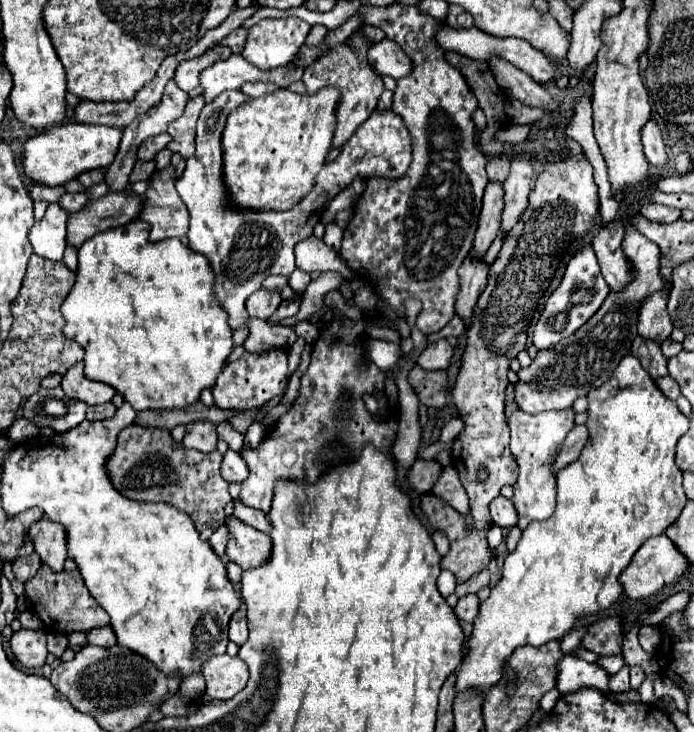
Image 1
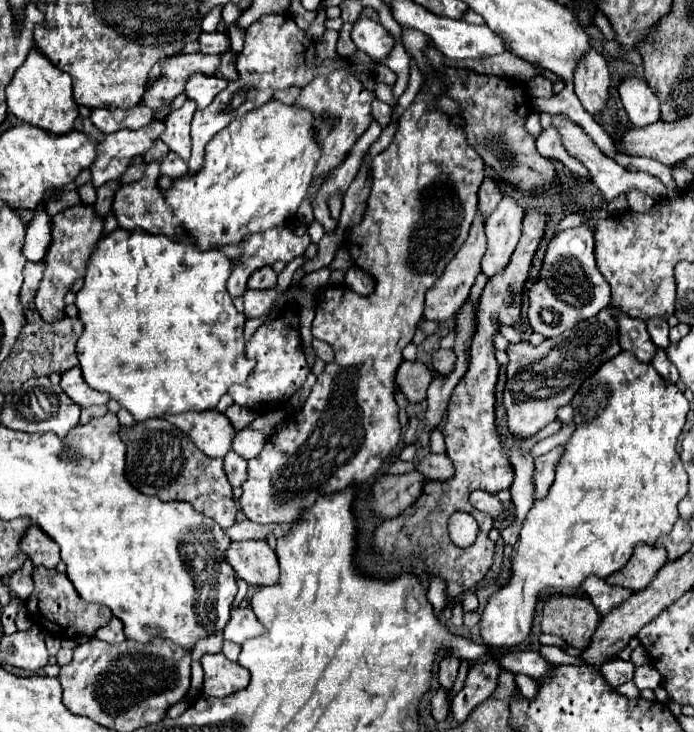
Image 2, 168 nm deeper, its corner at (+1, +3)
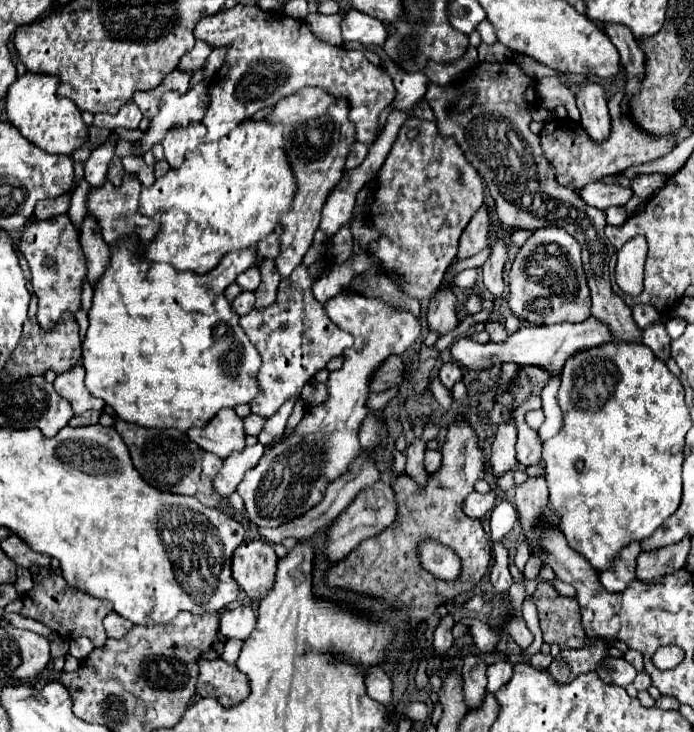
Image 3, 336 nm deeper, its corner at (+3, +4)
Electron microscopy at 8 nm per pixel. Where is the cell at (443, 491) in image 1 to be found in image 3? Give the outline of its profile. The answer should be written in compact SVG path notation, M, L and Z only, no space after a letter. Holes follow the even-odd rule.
M426 451L426 457L424 457L424 467L428 473L436 473L442 465L442 453L440 451Z

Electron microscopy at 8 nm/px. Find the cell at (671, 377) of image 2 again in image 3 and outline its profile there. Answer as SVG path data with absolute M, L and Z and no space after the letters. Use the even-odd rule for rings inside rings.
M664 323L648 325L648 329L642 331L642 343L648 345L654 351L654 355L662 361L670 357L670 337L664 329Z

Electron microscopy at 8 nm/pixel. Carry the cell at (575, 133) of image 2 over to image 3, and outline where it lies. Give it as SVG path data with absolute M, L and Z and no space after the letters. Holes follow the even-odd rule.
M610 207L610 209L606 209L606 215L608 215L610 225L622 225L622 221L626 221L624 207Z

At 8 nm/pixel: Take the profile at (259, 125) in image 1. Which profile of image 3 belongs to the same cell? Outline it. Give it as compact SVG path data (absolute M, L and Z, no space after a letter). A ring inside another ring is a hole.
M266 119L240 123L234 131L214 143L204 143L200 153L186 157L182 167L170 169L164 177L156 179L152 187L140 193L140 213L146 217L158 217L160 231L142 249L146 261L166 261L180 271L208 273L222 257L234 249L256 245L260 239L270 235L278 225L280 213L288 211L296 191L292 169L282 149L282 125L274 125Z

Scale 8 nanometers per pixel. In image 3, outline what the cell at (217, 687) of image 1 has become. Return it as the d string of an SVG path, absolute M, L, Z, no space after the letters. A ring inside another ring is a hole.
M200 659L200 677L196 693L200 697L212 697L222 707L234 707L250 693L248 679L238 671L236 665L228 665L222 659Z

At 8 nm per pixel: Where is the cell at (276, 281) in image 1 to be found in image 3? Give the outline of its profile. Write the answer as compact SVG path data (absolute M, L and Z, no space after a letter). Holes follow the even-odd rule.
M250 267L244 273L240 273L240 277L236 277L236 283L244 291L254 291L260 285L260 271L258 271L258 267Z

